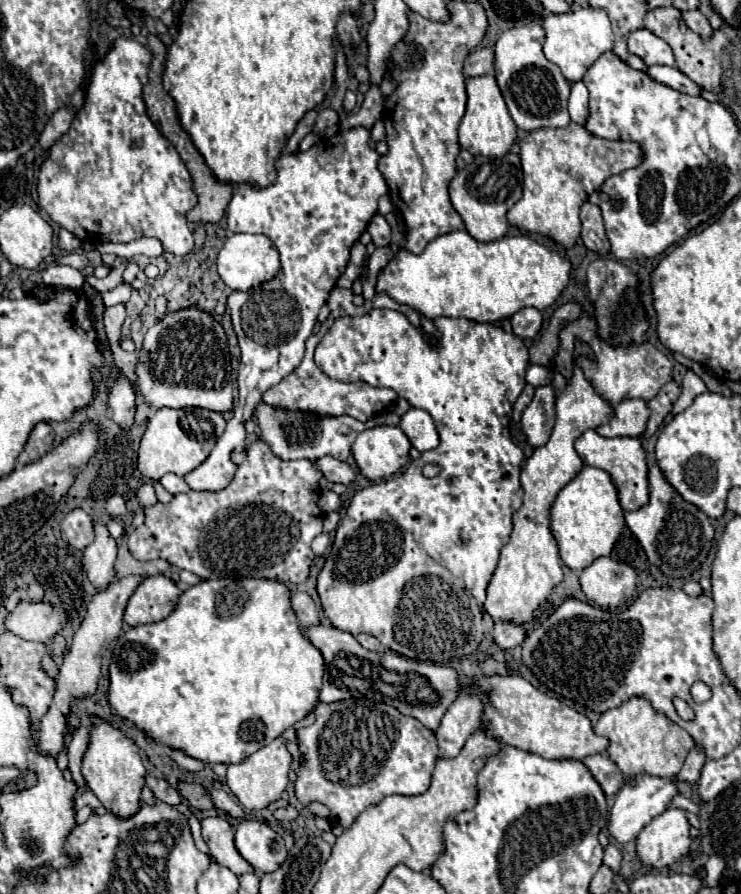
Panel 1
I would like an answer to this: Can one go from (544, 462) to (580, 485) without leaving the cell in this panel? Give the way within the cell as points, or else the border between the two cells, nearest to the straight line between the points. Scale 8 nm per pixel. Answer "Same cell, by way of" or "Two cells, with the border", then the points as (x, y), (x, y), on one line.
Two cells, with the border (564, 563), (559, 554), (557, 539), (550, 527), (551, 508), (559, 492), (586, 465)

